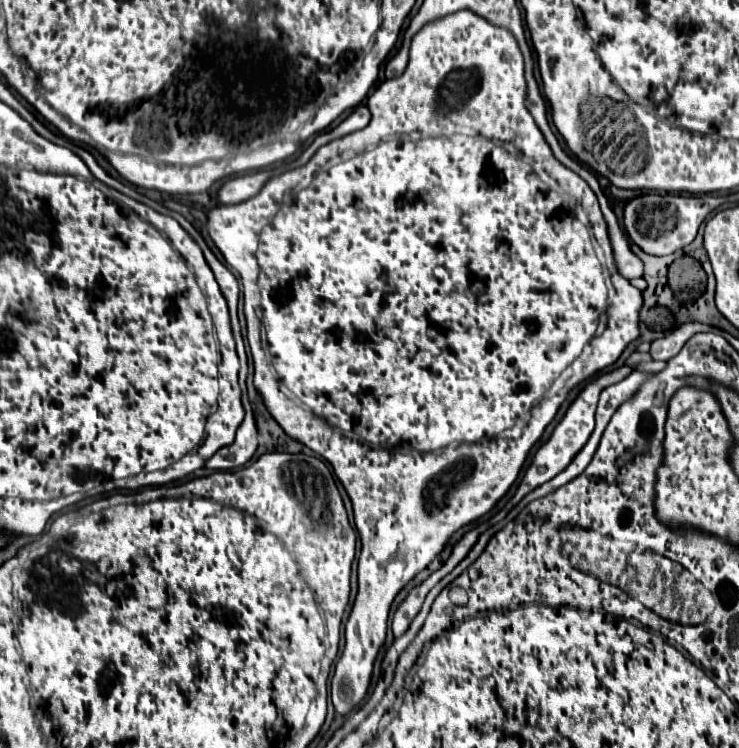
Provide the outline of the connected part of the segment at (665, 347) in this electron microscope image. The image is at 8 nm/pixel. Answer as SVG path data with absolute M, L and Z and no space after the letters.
M701 322L681 324L681 326L677 326L673 332L665 334L663 338L653 340L649 354L651 354L653 360L665 360L665 362L667 362L669 358L673 358L673 356L683 348L683 344L685 344L693 334L697 334L697 332L709 332L709 330L711 330L711 326L709 326L709 324L701 324Z

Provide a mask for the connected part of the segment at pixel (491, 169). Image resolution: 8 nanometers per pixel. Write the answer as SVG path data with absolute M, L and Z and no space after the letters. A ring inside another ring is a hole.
M461 10L441 20L425 24L411 42L407 70L399 78L383 82L367 100L367 108L371 112L371 122L367 128L355 131L345 138L333 140L331 144L319 148L307 166L271 178L257 196L241 204L233 204L233 206L221 204L213 208L209 212L209 224L207 224L207 230L215 246L221 250L225 262L239 272L245 288L247 340L255 364L255 388L261 392L265 406L271 412L271 416L277 420L277 424L291 438L311 448L315 454L323 456L333 466L335 476L341 480L341 484L345 486L353 502L355 526L363 548L357 562L357 596L351 614L345 622L345 648L335 664L335 674L331 678L331 702L335 706L335 712L339 714L349 714L367 694L375 656L379 652L379 646L385 642L387 614L395 594L417 572L425 570L433 558L441 554L443 546L447 544L453 532L457 532L461 526L469 524L471 520L477 520L483 514L487 514L497 504L497 500L507 494L511 484L517 480L531 446L541 438L547 424L555 418L569 390L577 382L581 382L581 378L589 378L597 370L613 364L621 356L625 346L639 336L639 310L643 306L641 290L633 288L625 278L617 274L613 258L609 256L611 252L607 252L609 250L607 226L601 216L600 205L597 204L593 190L587 186L583 178L579 178L575 172L571 172L569 168L565 168L553 158L551 148L543 140L543 134L539 132L533 116L525 108L523 56L519 52L515 38L505 28L497 28L469 10ZM433 112L437 114L461 112L463 114L461 126L471 126L473 130L479 132L479 136L477 138L469 138L463 134L431 136L429 122ZM493 140L511 142L515 152L509 152L503 146L493 146ZM537 172L549 174L571 198L575 198L583 206L589 218L589 226L583 226L573 216L573 212L567 208L567 202L563 202L563 196L559 196L545 182L541 182ZM275 194L285 194L285 200L281 200L279 206ZM603 268L609 270L613 282L613 292L609 294L607 294ZM263 318L265 318L265 340L267 340L265 348L261 338ZM285 386L297 396L297 400L303 402L303 406L299 406L295 400L289 398ZM515 422L527 422L521 428L521 440L503 436L503 430L511 428ZM339 430L351 430L363 440L345 438L341 436Z

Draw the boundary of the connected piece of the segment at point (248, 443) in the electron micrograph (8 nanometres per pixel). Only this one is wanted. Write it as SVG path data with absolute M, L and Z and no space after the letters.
M247 406L247 414L243 424L237 430L235 442L231 446L221 448L219 452L215 452L209 460L207 460L207 468L211 470L233 470L243 466L245 462L251 460L251 456L257 450L257 426L255 426L255 418L251 414L251 408Z

